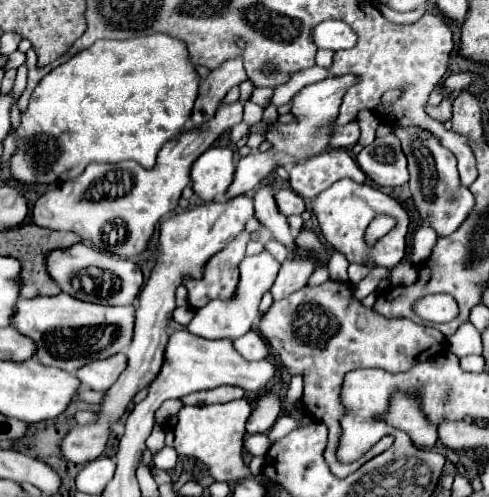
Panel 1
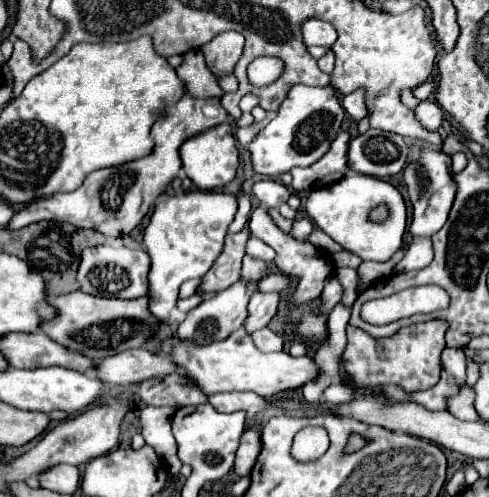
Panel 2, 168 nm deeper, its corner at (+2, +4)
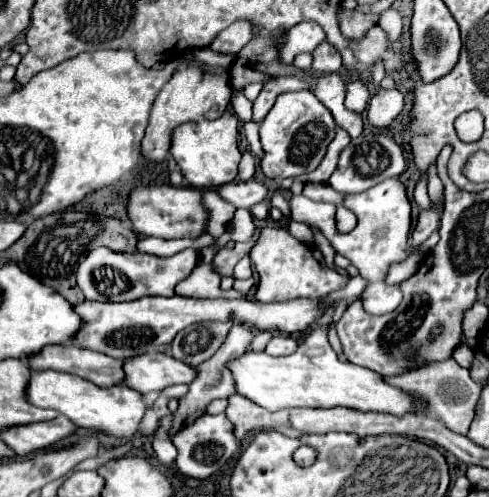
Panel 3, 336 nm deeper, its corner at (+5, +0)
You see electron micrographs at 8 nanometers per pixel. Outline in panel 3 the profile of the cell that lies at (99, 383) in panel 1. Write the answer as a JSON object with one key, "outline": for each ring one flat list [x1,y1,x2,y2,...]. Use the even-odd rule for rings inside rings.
{"outline":[[145,353,129,359,125,365,125,385,139,393,163,391,177,383,191,383,197,377,197,367,175,361,169,353]]}

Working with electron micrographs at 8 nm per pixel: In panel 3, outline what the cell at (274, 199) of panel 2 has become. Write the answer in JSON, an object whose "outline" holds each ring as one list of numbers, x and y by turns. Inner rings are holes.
{"outline":[[249,179,249,181,233,181,227,185,221,185,217,189,217,195,235,207,249,209,251,205,265,201,269,197,269,191,265,185]]}

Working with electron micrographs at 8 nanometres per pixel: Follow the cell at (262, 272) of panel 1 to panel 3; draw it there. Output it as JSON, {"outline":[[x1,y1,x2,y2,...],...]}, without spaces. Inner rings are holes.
{"outline":[[219,321,191,325,177,333,171,343,171,355,189,365,201,365,221,347,231,327,231,323]]}

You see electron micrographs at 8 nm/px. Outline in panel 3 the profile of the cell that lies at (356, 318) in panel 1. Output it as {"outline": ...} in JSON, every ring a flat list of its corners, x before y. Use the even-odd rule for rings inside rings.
{"outline":[[281,227,261,229,261,237,257,245,251,249,249,257,259,273,255,299,261,303,289,301,295,297,323,297,335,289,343,289,349,281,349,275,341,275,325,265,323,253,317,251,317,247,307,247,305,243,297,241,287,229]]}

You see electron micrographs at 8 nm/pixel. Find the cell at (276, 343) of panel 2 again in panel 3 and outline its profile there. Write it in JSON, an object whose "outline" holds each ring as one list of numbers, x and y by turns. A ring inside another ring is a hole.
{"outline":[[273,335,271,341,265,347,265,353,269,355,289,355,297,349,297,339,287,335]]}

